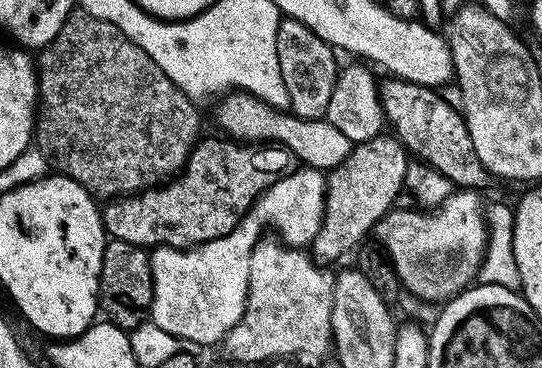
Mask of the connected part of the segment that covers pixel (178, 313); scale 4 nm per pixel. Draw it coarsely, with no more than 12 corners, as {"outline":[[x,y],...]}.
{"outline":[[324,171],[276,180],[225,236],[150,251],[150,321],[222,343],[241,320],[249,262],[272,226],[312,245]]}

